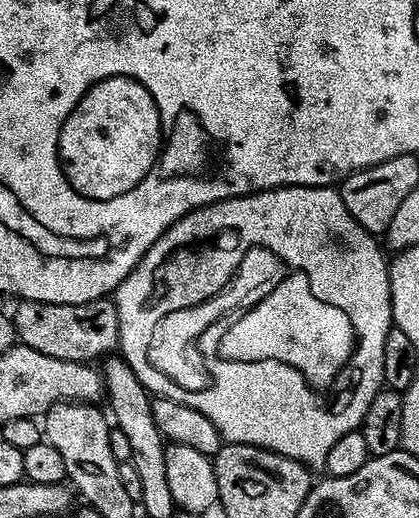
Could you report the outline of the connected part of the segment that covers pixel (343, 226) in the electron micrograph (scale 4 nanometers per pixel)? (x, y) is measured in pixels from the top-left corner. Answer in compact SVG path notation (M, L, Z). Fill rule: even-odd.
M277 186L256 194L243 194L241 198L227 198L209 206L200 206L179 218L114 291L120 321L119 353L145 390L162 398L190 404L190 408L198 408L198 412L218 428L225 443L261 446L282 456L290 456L303 466L323 467L334 443L346 436L346 432L360 429L366 408L370 408L370 400L374 400L384 386L382 351L386 349L386 336L394 323L388 279L390 262L387 257L384 259L385 251L382 246L380 251L379 245L377 235L362 228L362 224L346 212L339 189L332 186ZM324 290L332 290L328 298L352 306L352 314L356 314L356 330L364 330L353 346L348 362L336 375L330 387L332 395L325 402L316 399L317 391L302 372L278 360L239 362L220 357L216 362L207 362L203 359L202 365L208 366L208 370L204 370L208 382L200 378L196 386L188 386L188 382L180 382L180 378L172 374L168 362L176 362L176 358L172 358L176 338L196 338L208 322L228 322L228 326L232 326L232 322L236 322L236 318L232 318L236 298L300 298L300 294L308 298L308 294L324 294Z

